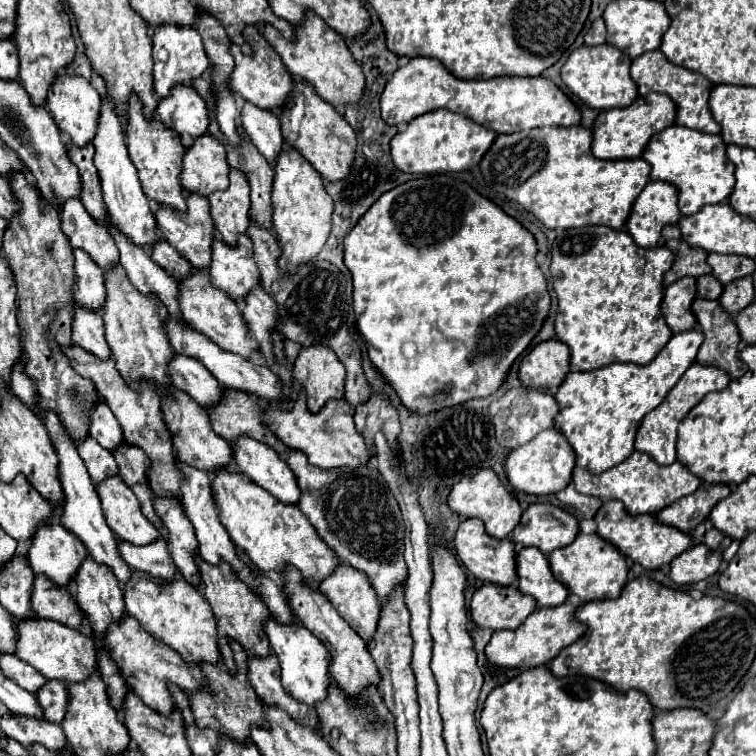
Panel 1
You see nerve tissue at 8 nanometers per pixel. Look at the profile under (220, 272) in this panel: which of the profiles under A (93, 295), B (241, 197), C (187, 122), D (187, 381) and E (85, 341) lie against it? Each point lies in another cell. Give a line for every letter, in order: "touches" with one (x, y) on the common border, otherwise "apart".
A: apart
B: touches (226, 242)
C: apart
D: apart
E: apart

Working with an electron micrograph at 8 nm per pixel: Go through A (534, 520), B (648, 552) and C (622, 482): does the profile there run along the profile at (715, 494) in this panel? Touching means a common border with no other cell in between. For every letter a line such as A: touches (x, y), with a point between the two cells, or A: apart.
A: apart
B: touches (670, 526)
C: touches (677, 499)

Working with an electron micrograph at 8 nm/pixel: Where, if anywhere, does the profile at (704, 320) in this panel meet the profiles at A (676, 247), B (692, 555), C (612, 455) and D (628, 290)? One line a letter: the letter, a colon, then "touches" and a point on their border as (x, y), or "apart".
A: apart
B: apart
C: touches (701, 343)
D: apart

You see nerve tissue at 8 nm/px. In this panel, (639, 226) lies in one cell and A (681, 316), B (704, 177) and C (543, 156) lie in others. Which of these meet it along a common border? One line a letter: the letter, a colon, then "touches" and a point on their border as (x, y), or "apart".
A: apart
B: touches (675, 188)
C: touches (633, 203)

